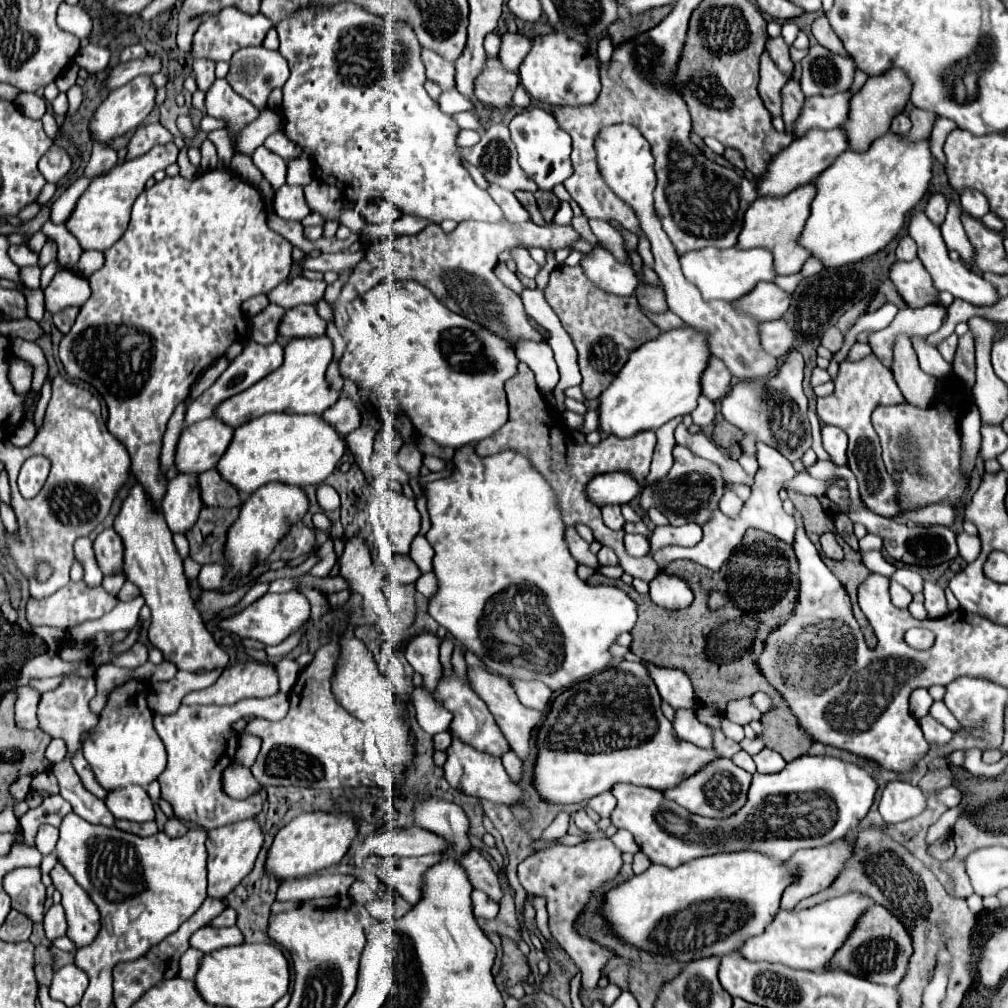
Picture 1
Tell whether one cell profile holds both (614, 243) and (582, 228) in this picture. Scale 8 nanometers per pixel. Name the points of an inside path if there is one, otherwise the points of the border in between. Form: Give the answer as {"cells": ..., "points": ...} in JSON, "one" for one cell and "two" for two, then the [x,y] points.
{"cells":"two","points":[[588,219],[591,230],[593,231],[593,234],[595,234],[595,236],[597,237],[598,245]]}

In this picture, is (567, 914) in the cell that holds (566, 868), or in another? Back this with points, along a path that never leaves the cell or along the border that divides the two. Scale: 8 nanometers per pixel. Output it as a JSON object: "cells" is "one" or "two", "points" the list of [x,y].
{"cells":"one","points":[[563,891]]}

